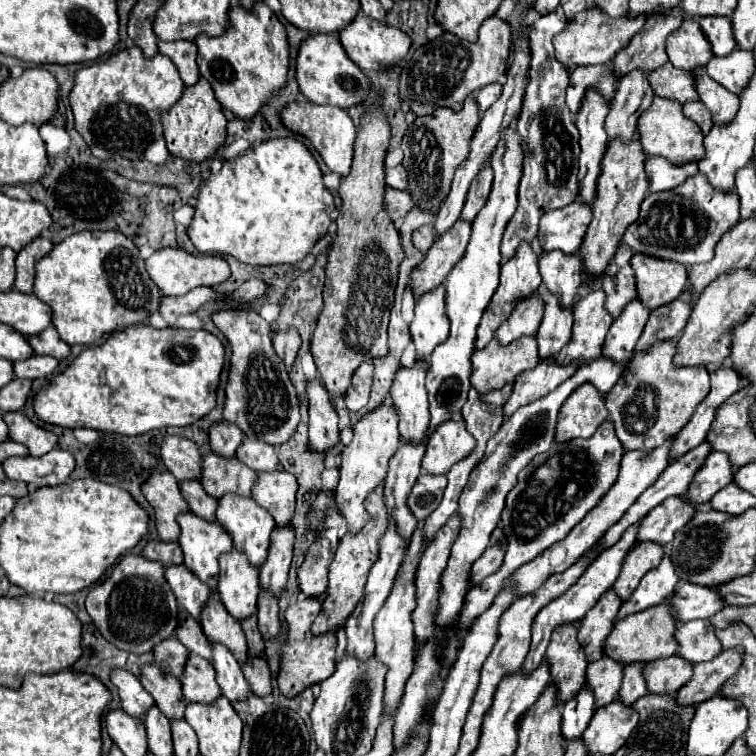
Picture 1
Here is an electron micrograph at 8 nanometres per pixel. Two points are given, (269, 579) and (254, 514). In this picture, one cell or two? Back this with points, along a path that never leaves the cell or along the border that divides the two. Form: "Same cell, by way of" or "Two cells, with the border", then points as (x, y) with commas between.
Two cells, with the border (259, 566), (262, 566), (266, 562), (266, 559), (268, 558), (268, 551), (270, 550), (271, 545), (271, 536), (273, 535), (274, 527), (277, 526)

